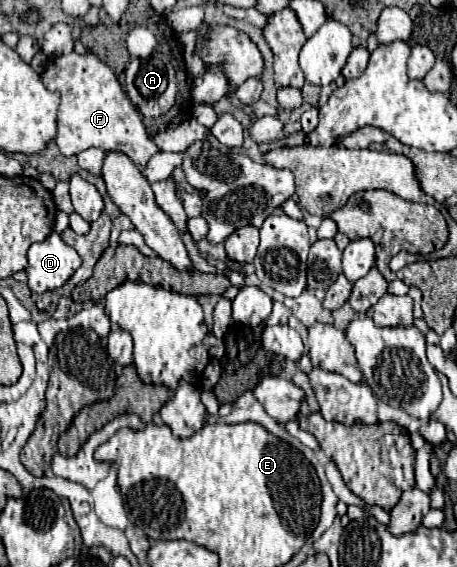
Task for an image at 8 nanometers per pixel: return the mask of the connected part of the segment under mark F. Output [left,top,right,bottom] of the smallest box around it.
[41,52,159,168]

